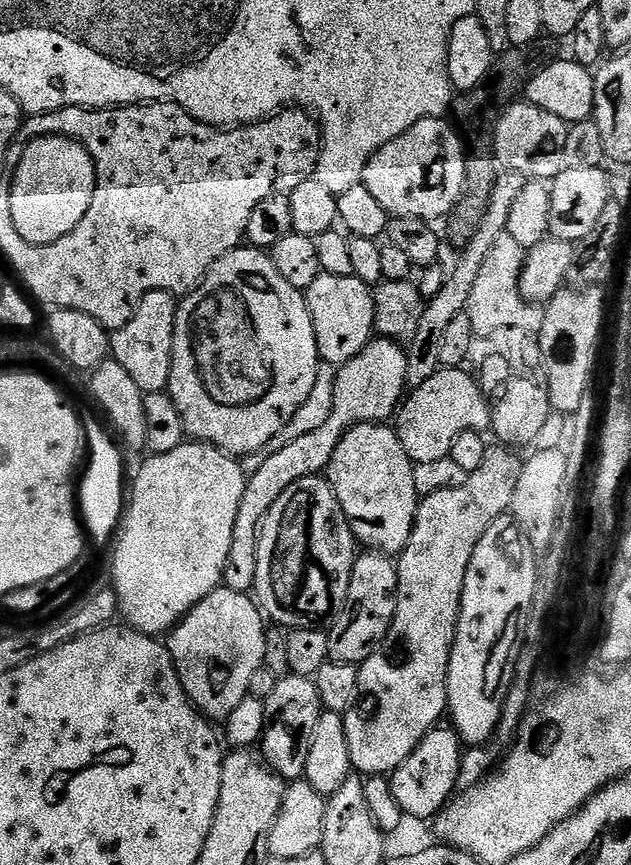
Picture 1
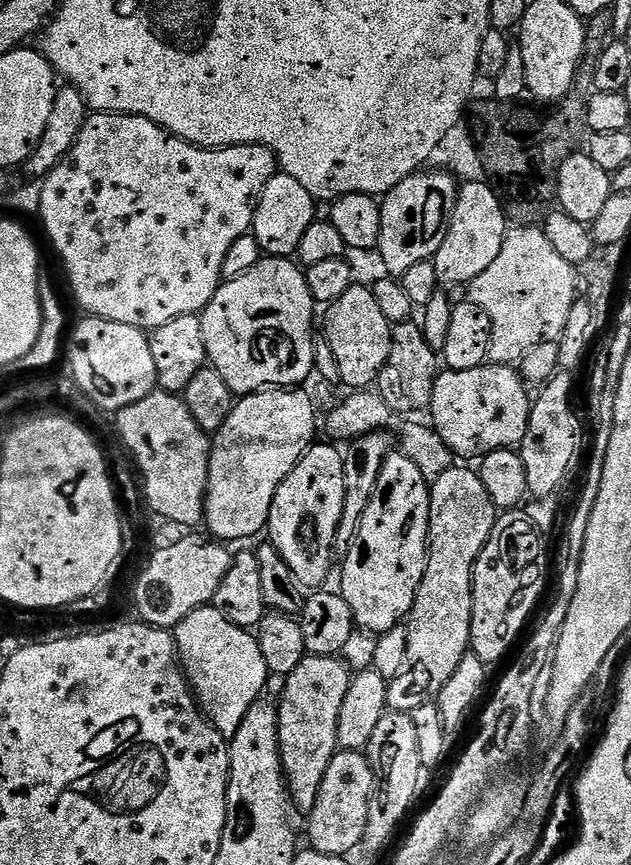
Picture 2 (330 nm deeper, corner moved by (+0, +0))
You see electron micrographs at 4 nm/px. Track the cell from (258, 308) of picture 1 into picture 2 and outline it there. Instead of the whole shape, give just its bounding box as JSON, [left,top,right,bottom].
[199,258,317,397]

